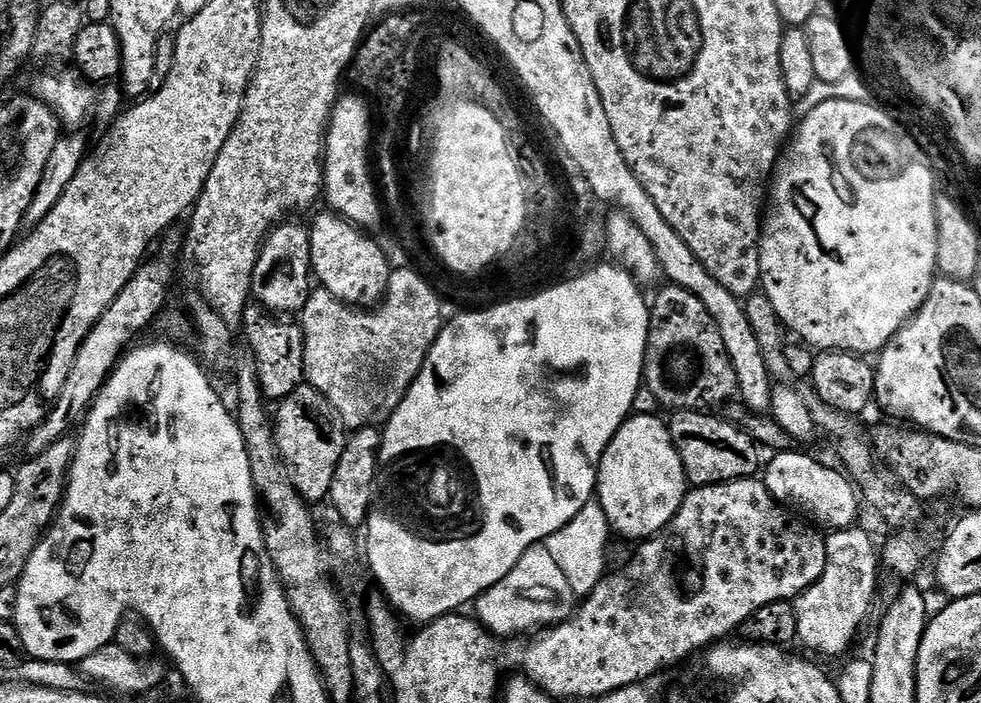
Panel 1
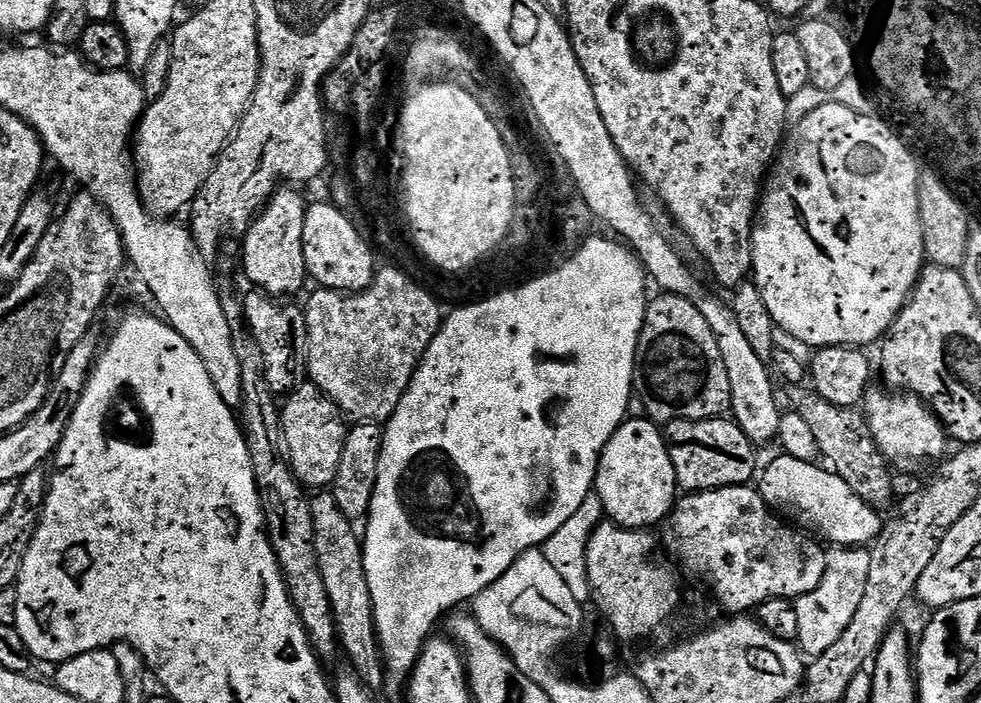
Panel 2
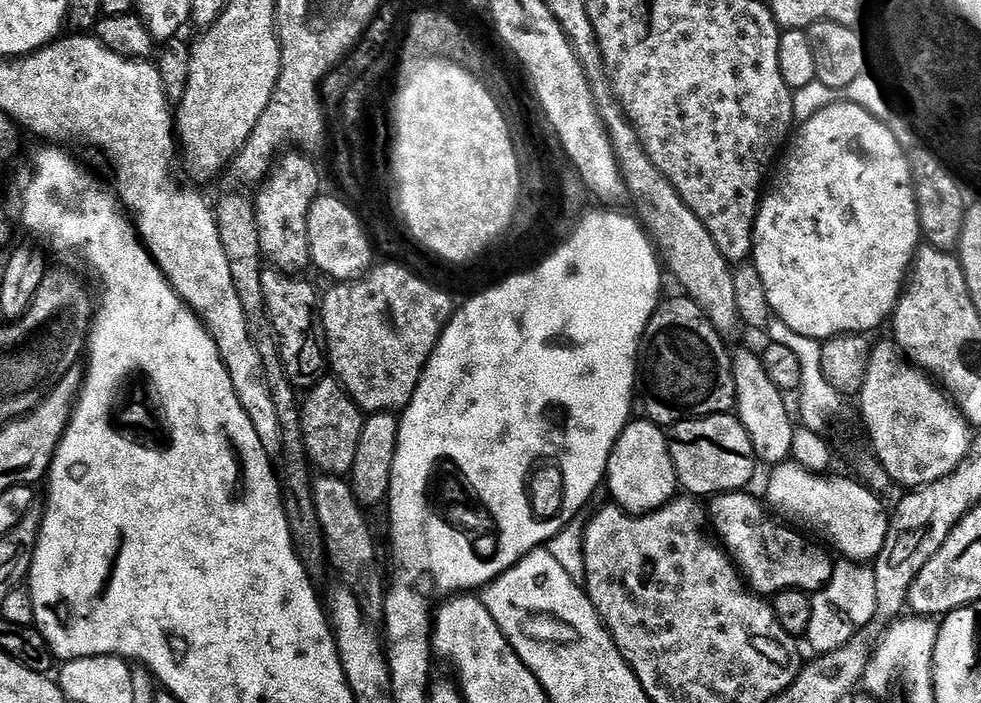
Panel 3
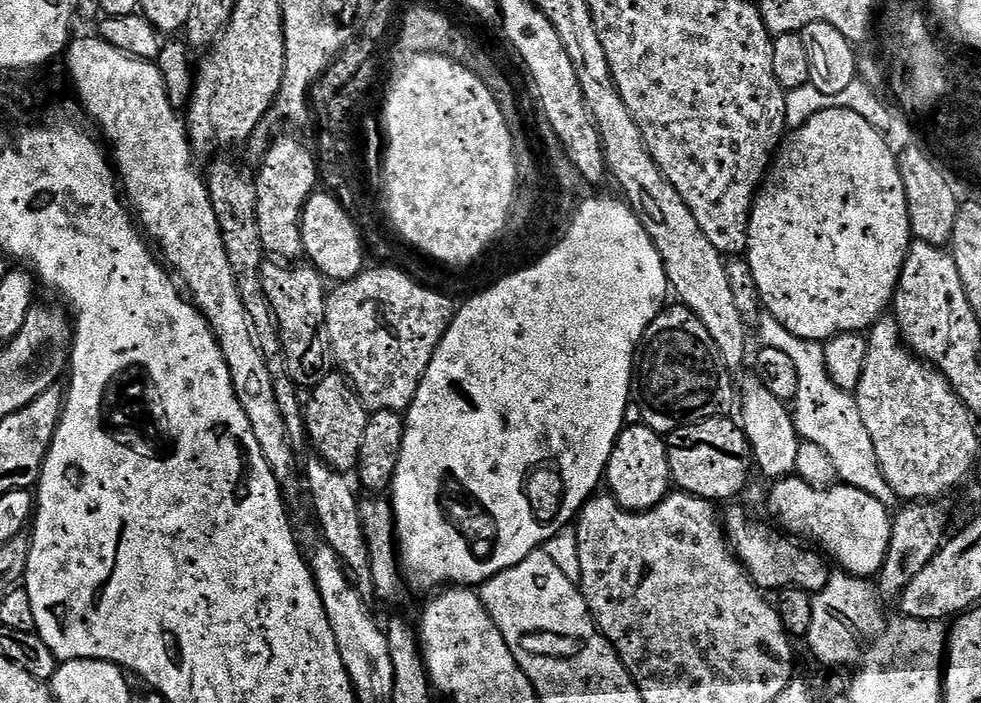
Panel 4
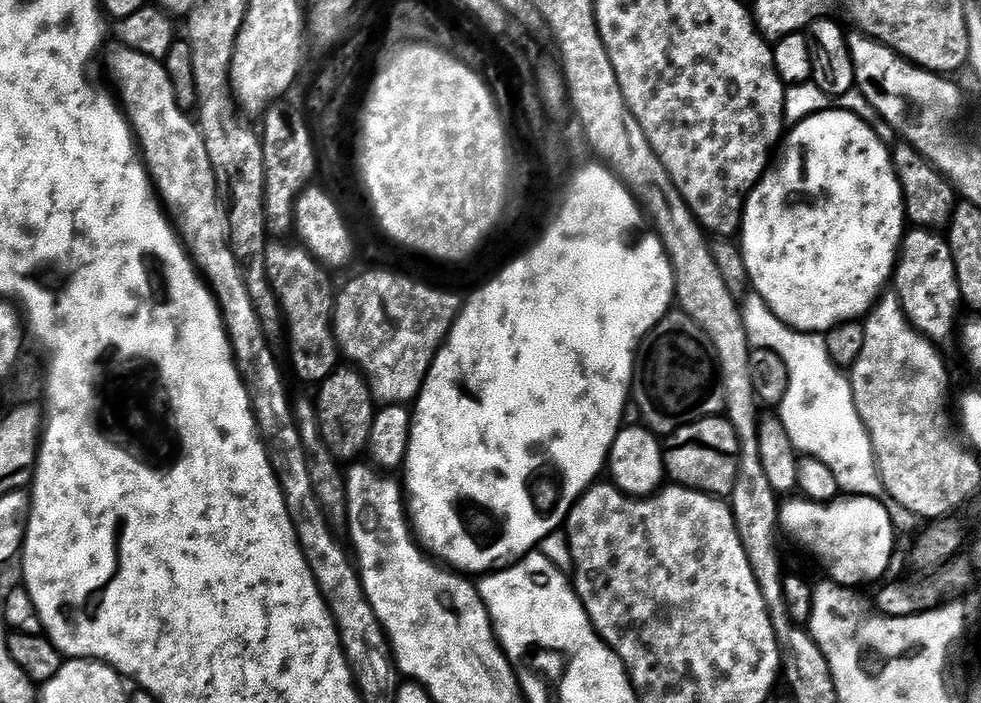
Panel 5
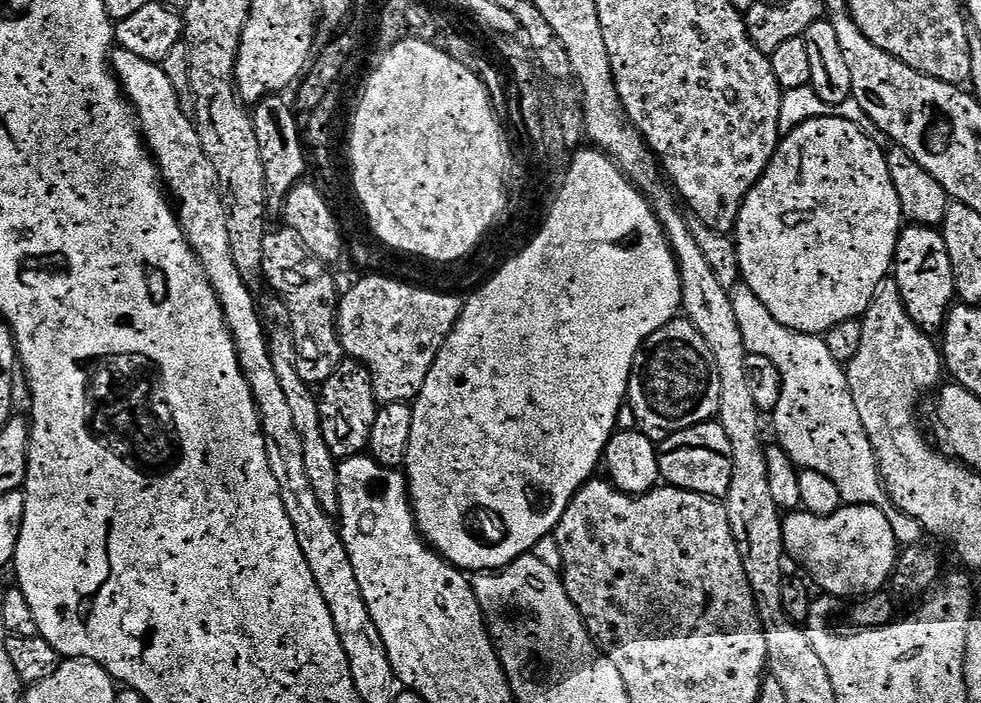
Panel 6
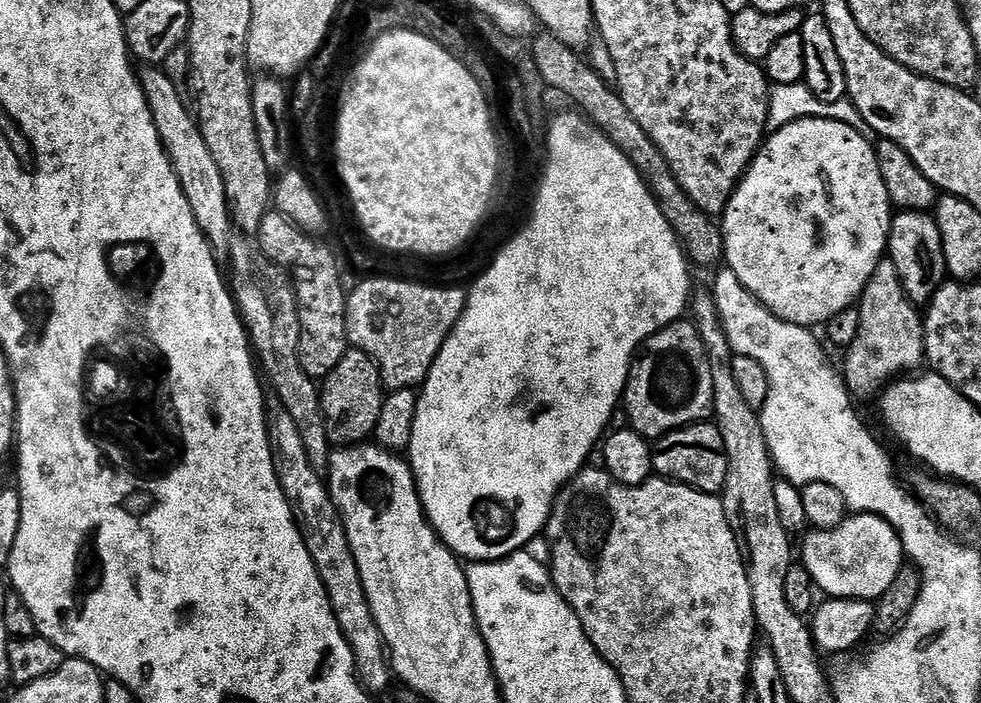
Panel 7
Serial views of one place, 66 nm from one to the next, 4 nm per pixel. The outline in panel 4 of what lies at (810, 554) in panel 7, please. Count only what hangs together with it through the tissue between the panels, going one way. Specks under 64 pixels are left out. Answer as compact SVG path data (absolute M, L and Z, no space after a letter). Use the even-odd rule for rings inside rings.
M797 476L782 477L771 486L766 494L768 510L785 533L821 544L816 546L825 553L828 551L851 576L872 578L877 575L888 556L888 540L892 536L889 509L878 502L878 498L843 482L827 488L812 487Z

